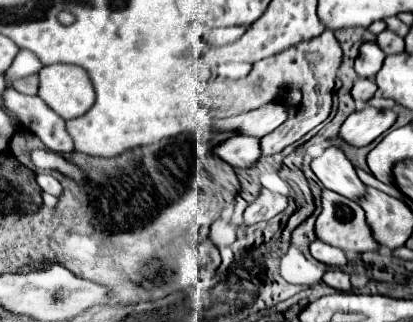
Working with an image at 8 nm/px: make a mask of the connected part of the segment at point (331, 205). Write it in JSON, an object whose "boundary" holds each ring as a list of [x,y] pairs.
{"boundary":[[[323,190],[321,194],[321,214],[315,222],[317,240],[341,248],[345,252],[369,252],[377,250],[371,238],[371,228],[365,222],[365,212],[357,202]]]}

